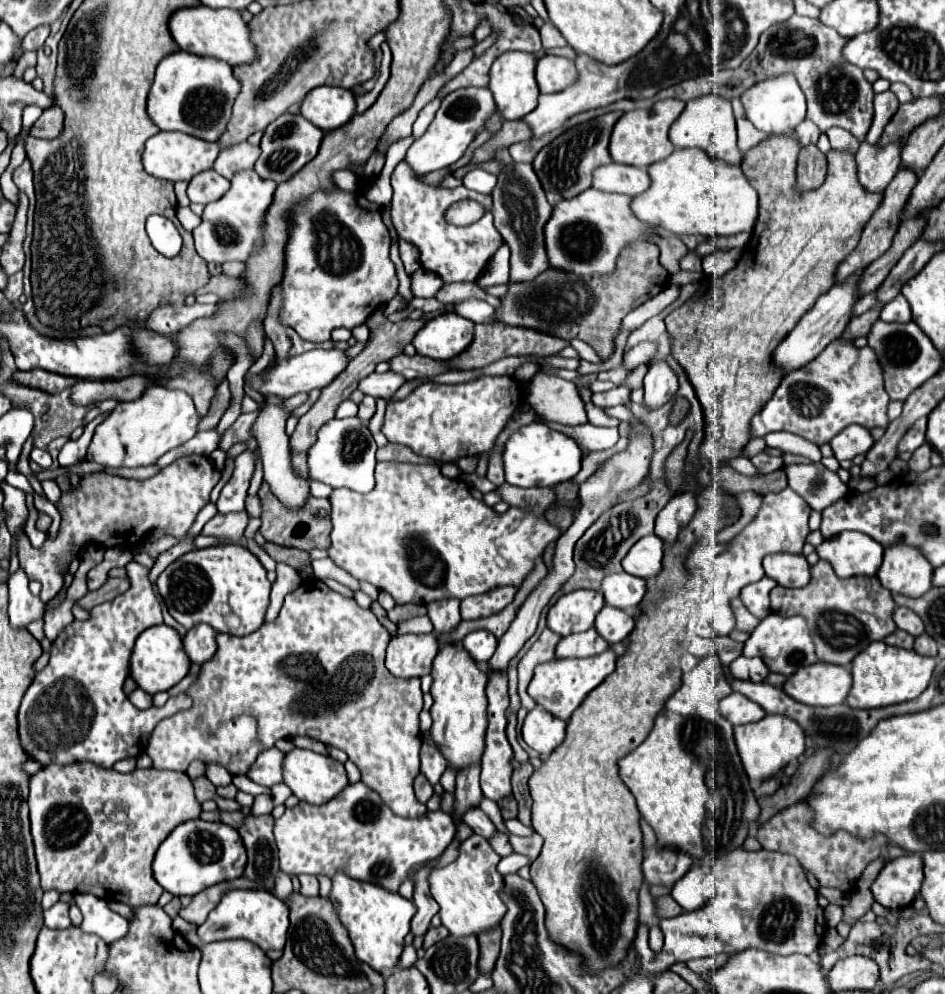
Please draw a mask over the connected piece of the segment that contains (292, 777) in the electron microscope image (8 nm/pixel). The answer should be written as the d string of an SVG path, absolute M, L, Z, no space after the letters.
M295 748L285 756L285 764L283 764L283 776L285 776L285 784L293 790L293 794L309 804L325 804L329 800L333 800L347 784L347 772L343 768L341 762L333 760L331 756L323 756L311 750L301 750Z

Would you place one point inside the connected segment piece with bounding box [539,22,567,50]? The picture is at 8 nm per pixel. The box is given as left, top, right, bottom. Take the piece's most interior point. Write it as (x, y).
(551, 37)

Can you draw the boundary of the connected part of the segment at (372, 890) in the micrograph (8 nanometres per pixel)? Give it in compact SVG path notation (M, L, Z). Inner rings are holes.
M343 872L333 876L333 890L329 900L335 904L341 924L349 930L355 956L381 974L391 972L399 964L405 936L409 934L409 922L415 914L413 902L405 900L401 894L385 892L385 888L377 888L375 884L357 882Z

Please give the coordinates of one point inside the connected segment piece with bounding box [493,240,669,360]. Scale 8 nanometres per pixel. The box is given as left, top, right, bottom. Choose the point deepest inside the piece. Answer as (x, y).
(561, 304)

